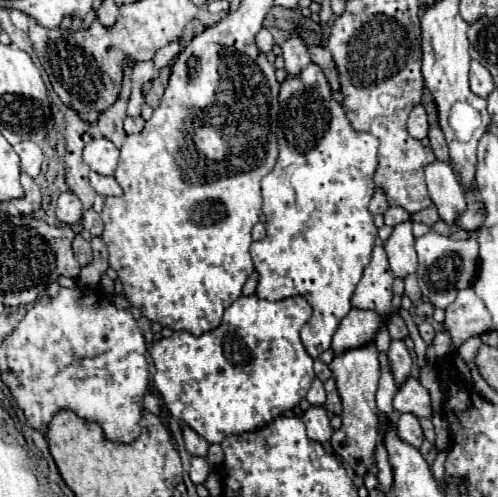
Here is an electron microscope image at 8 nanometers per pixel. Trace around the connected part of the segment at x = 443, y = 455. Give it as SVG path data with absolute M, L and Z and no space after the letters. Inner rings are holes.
M439 451L437 457L435 457L435 461L433 461L433 465L431 465L433 475L435 475L439 481L445 479L445 459L447 459L447 451Z

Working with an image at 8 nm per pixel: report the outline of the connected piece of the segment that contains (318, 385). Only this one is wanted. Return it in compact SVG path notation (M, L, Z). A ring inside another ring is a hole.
M319 379L313 381L309 393L307 393L307 401L311 405L325 405L325 389L323 389L323 383Z

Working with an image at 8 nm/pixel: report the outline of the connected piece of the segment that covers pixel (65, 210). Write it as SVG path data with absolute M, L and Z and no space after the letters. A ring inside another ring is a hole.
M71 191L61 193L57 199L57 219L71 225L71 223L81 221L81 215L83 215L83 207L77 195L73 195Z

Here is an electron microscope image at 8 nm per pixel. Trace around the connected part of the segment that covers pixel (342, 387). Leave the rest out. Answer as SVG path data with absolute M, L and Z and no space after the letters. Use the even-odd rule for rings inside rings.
M369 343L361 349L345 351L343 355L335 357L329 367L337 381L337 391L343 403L343 413L341 413L343 425L341 429L333 433L331 445L333 445L335 455L347 461L359 477L365 477L367 471L375 465L375 445L379 439L379 415L377 415L377 405L375 405L375 391L377 391L381 371L379 371L377 347Z

